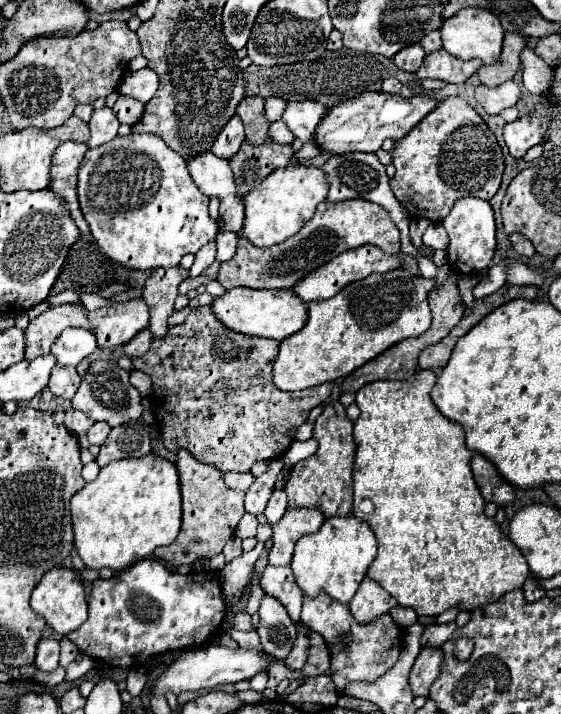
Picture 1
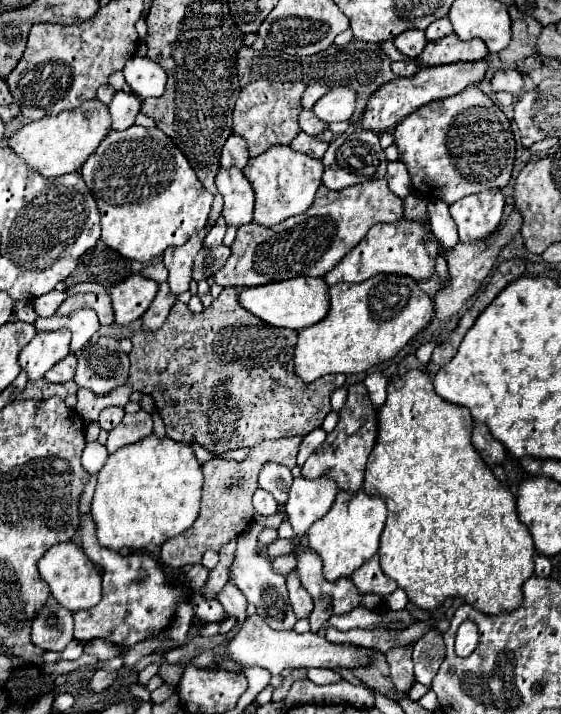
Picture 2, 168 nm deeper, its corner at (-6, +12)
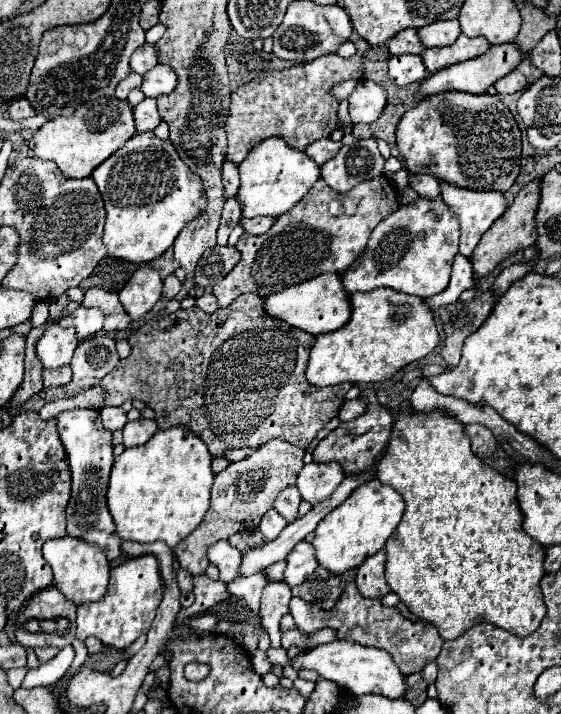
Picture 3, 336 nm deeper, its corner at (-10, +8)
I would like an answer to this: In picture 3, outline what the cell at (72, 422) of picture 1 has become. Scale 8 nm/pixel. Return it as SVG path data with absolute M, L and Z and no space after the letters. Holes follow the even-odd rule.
M255 294L239 296L231 306L219 308L213 314L199 310L177 310L169 316L147 320L135 334L129 336L131 354L117 364L99 384L109 392L107 404L121 406L125 400L141 400L155 412L159 430L183 426L195 432L213 456L239 462L253 454L263 442L281 438L303 450L309 448L317 432L337 416L345 402L351 384L315 388L305 378L311 344L315 336L293 328L269 316L263 308L263 298Z

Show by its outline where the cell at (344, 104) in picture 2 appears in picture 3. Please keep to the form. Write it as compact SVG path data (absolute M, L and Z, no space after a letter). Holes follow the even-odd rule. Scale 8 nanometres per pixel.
M363 80L349 96L349 104L353 124L371 124L387 106L387 90L371 80Z

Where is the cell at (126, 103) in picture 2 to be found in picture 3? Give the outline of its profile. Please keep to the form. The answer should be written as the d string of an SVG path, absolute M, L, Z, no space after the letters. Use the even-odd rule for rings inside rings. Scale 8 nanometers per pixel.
M145 98L141 104L135 106L135 126L137 132L153 132L161 122L161 116L157 112L157 100Z

